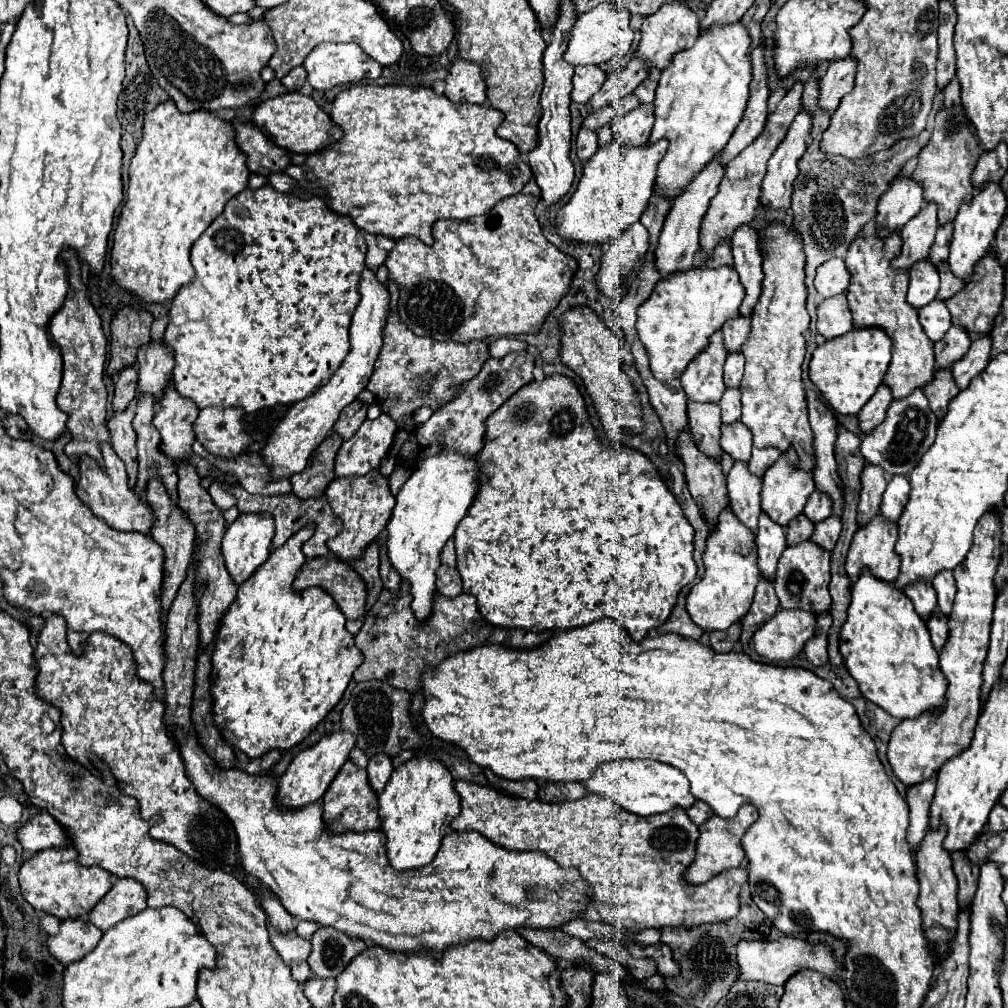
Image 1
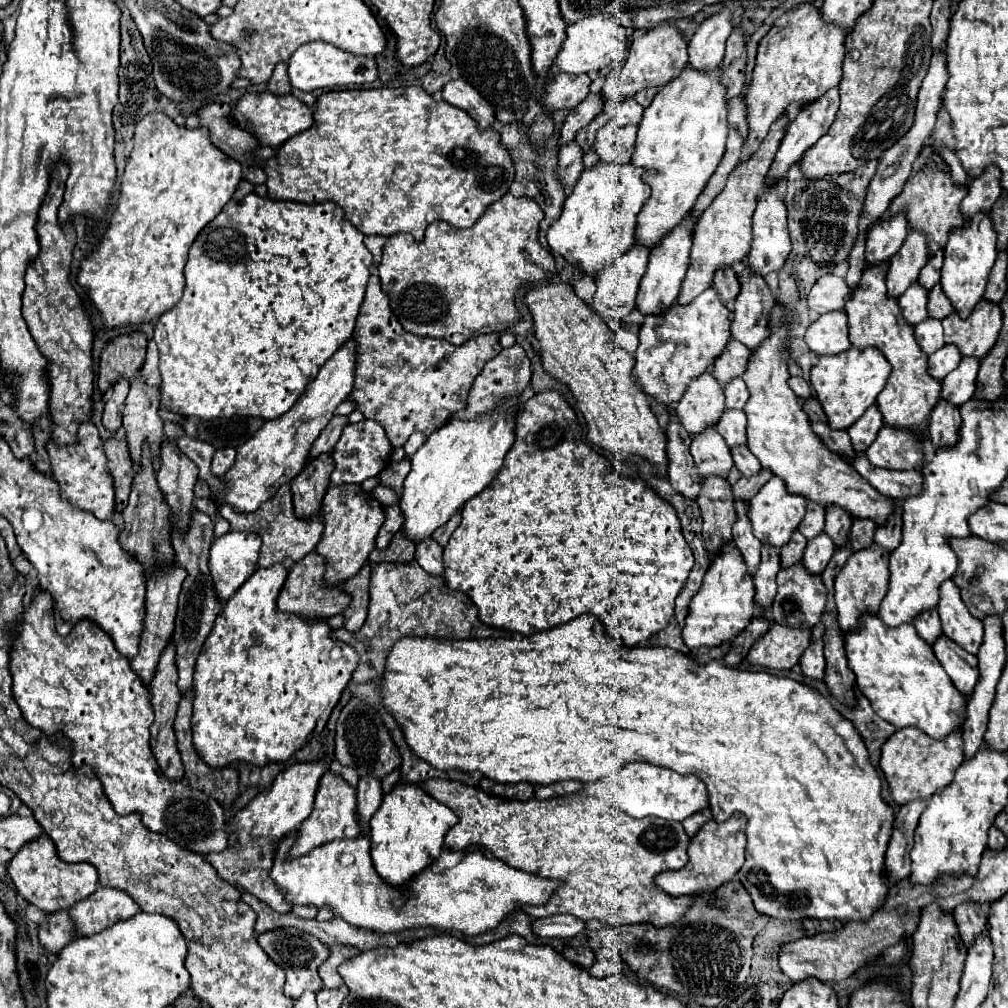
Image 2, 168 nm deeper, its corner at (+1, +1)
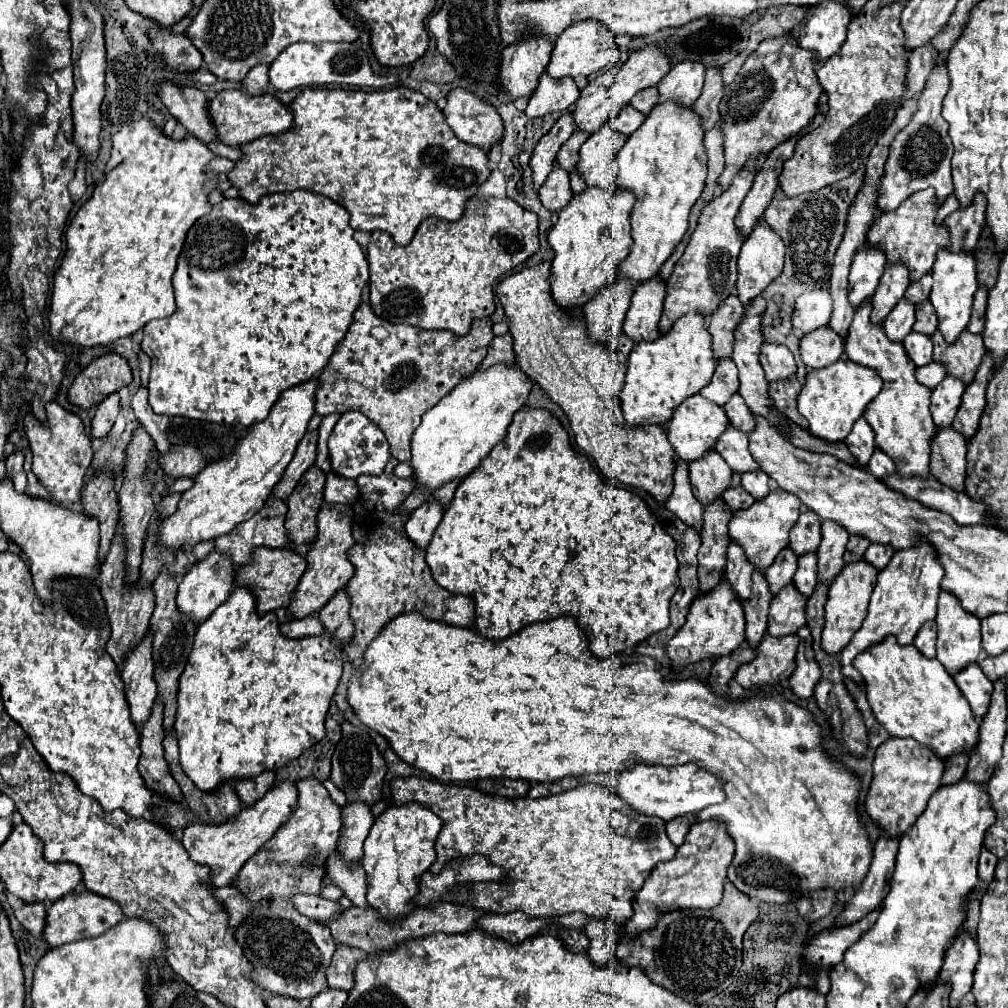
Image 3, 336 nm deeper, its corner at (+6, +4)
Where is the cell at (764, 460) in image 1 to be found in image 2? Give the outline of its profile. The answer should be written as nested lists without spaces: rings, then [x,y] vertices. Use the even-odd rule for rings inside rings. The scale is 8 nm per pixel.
[[[761,471],[761,475],[755,475],[753,479],[745,479],[745,477],[741,477],[731,489],[733,489],[733,495],[735,495],[735,499],[743,499],[743,501],[749,501],[749,499],[753,499],[755,495],[757,495],[757,491],[767,483],[767,479],[769,479],[771,475],[769,475],[769,471]]]

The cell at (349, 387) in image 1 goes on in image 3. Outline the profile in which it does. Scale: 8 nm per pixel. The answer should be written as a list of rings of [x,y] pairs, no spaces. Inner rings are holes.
[[[318,378],[284,390],[280,400],[272,406],[268,418],[256,422],[246,432],[246,436],[240,438],[240,444],[236,444],[232,456],[208,464],[204,472],[194,478],[194,486],[182,494],[178,510],[162,522],[160,544],[166,544],[170,548],[184,548],[188,542],[196,544],[200,540],[218,538],[220,534],[230,532],[234,526],[250,520],[256,512],[260,512],[270,494],[286,498],[288,492],[296,488],[302,474],[316,460],[318,430],[306,432],[308,422],[314,416],[316,384],[320,384]]]

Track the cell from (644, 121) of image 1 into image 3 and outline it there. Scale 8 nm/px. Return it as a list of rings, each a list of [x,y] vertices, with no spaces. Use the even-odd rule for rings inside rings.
[[[606,122],[582,144],[578,170],[588,186],[608,190],[616,186],[616,152],[620,152],[624,142],[626,136],[620,136],[620,132]]]

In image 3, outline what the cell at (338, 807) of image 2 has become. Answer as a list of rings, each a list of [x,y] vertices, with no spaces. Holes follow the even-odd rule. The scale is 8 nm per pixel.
[[[302,778],[296,786],[298,808],[292,818],[256,856],[244,864],[238,872],[238,880],[232,880],[232,886],[246,894],[254,904],[254,910],[250,912],[252,918],[246,918],[234,934],[238,944],[244,948],[246,958],[254,964],[250,980],[254,980],[266,994],[310,1000],[318,992],[326,990],[324,972],[330,964],[332,952],[336,950],[336,940],[324,924],[298,914],[290,896],[296,892],[320,892],[324,884],[324,860],[336,850],[342,820],[340,806],[330,798],[320,780]]]

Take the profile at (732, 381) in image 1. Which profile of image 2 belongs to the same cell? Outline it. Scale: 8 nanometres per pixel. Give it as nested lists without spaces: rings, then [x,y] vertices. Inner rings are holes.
[[[737,377],[729,385],[725,385],[725,397],[727,397],[727,409],[743,409],[745,407],[745,403],[749,399],[749,391],[741,377]]]

